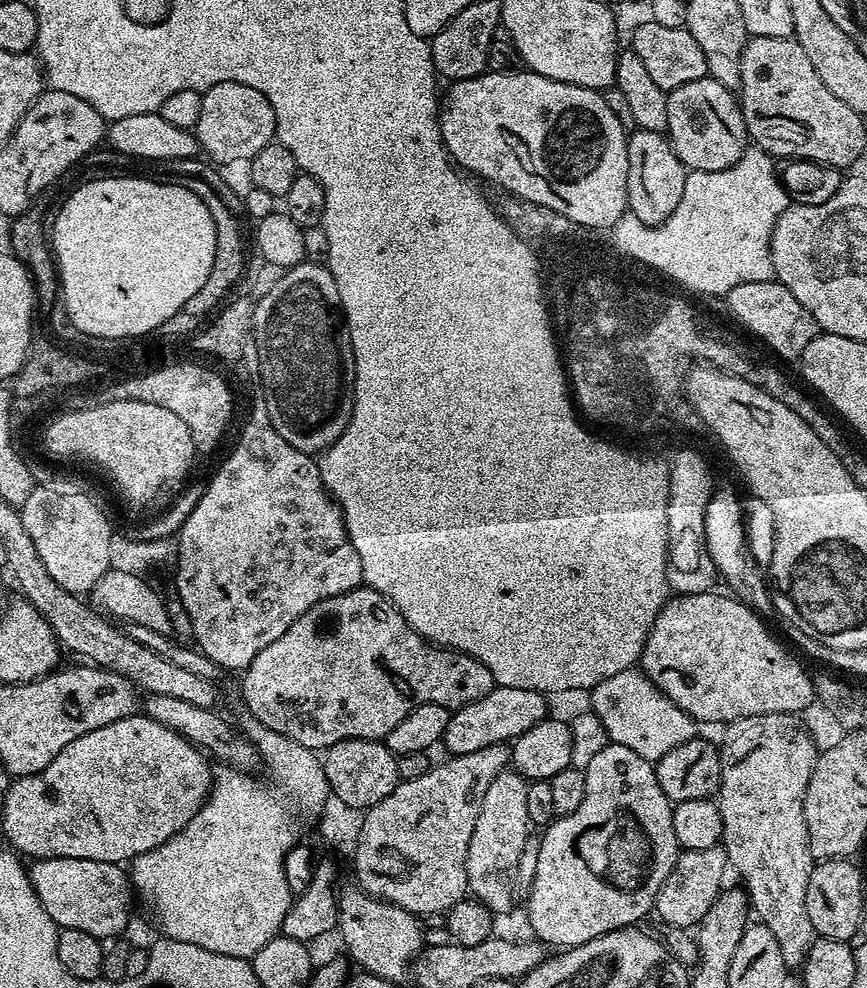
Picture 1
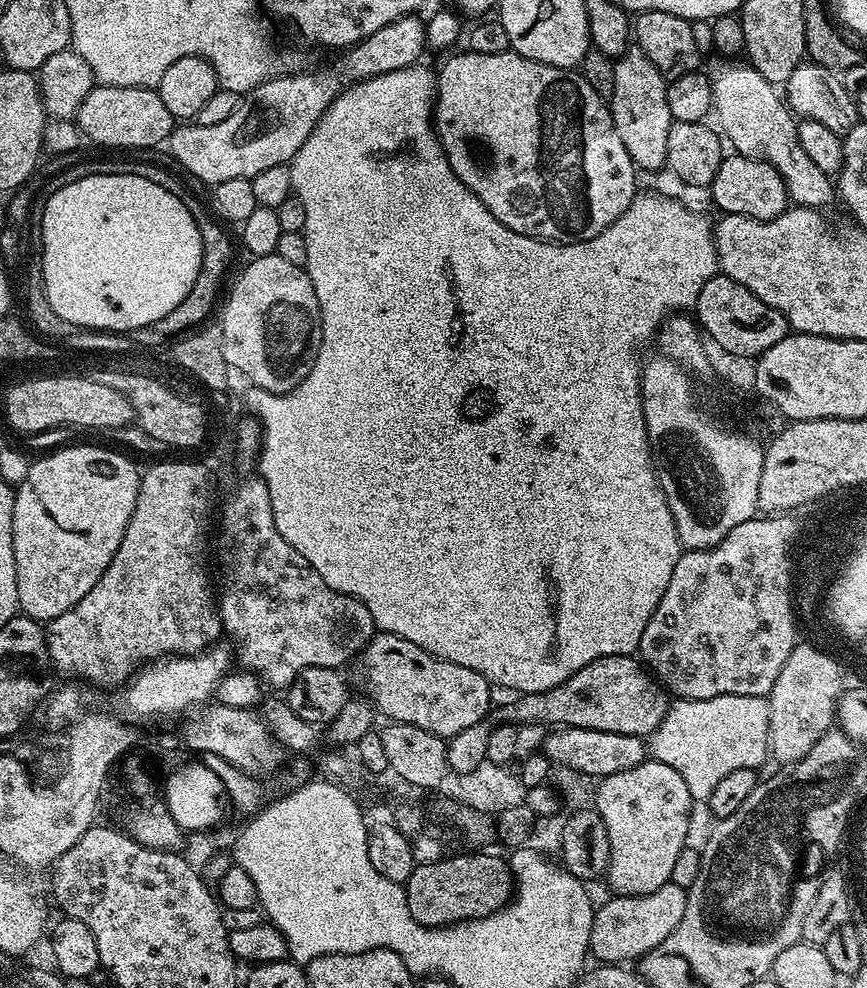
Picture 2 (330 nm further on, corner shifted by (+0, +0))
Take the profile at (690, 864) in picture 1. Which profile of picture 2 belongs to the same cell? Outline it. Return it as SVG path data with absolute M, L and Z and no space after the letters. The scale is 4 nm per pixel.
M671 882L663 884L650 894L637 896L613 895L604 905L595 909L590 926L590 952L601 965L627 965L627 960L639 961L654 946L666 942L682 922L688 893L685 888Z

